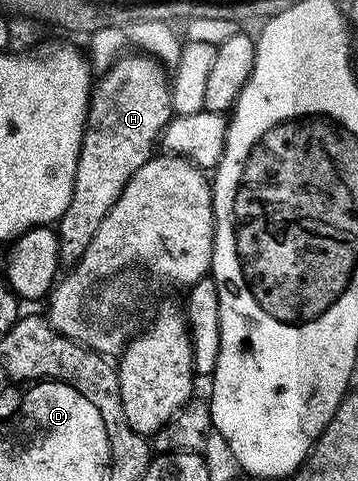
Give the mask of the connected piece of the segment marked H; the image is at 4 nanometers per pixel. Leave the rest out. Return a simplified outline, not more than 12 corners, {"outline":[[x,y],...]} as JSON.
{"outline":[[125,53],[95,80],[74,193],[74,265],[173,119],[166,67]]}

